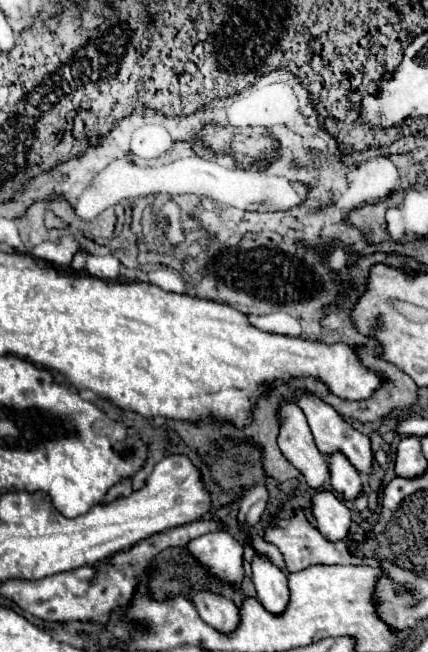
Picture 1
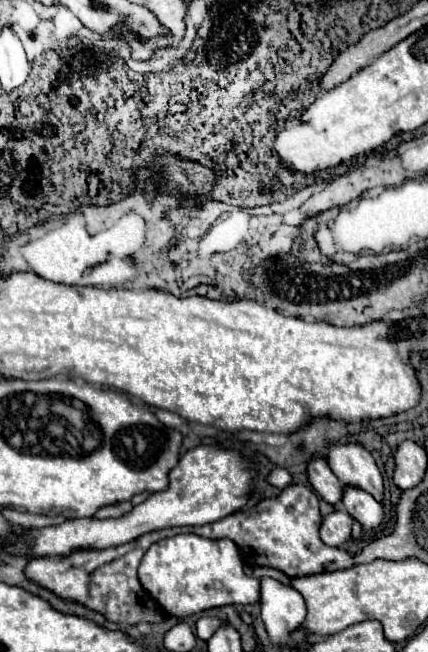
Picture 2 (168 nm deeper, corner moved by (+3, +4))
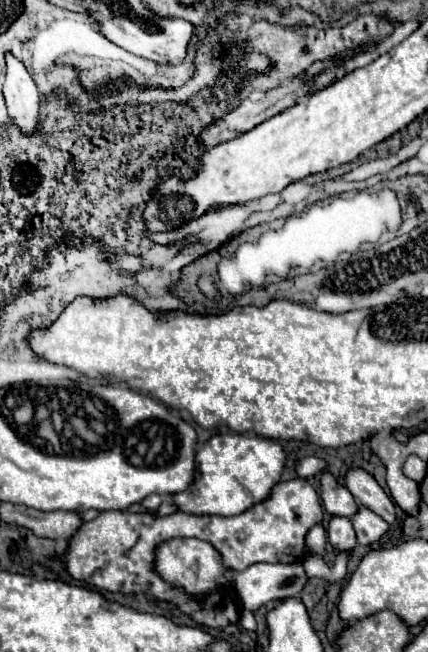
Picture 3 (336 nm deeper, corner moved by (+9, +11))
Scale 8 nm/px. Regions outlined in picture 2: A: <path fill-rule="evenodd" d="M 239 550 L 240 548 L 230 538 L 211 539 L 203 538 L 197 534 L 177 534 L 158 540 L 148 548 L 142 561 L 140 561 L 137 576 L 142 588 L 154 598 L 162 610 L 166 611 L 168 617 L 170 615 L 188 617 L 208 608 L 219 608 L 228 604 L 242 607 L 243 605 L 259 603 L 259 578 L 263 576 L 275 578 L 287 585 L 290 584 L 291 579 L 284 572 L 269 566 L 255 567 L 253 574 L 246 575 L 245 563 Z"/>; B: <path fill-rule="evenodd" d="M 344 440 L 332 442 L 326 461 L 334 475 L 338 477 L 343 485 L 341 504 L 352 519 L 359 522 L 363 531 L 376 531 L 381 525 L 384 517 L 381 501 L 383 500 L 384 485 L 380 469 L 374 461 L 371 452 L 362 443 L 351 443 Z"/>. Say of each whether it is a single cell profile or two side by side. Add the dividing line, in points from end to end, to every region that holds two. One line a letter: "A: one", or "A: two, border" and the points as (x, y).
A: one
B: two, border (343, 485), (361, 487), (380, 502)

